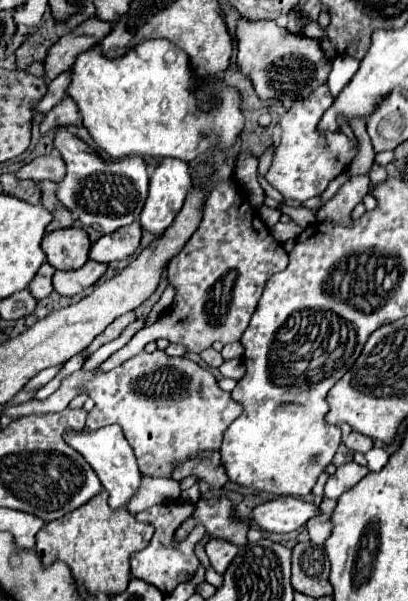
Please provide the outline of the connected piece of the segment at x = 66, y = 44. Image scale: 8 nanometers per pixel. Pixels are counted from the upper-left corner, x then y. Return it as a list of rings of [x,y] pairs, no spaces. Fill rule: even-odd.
[[[90,18],[86,22],[82,22],[76,30],[72,30],[70,34],[62,36],[48,52],[48,58],[44,62],[44,70],[46,76],[52,80],[54,76],[58,76],[64,70],[70,70],[72,64],[76,62],[76,56],[92,46],[96,46],[104,36],[108,36],[108,32],[112,30],[112,26],[108,22]]]

